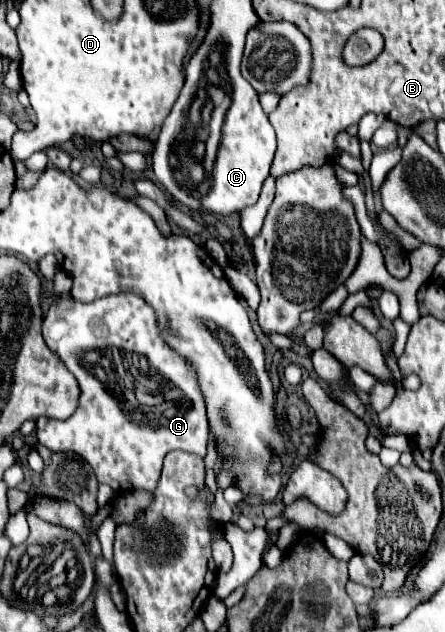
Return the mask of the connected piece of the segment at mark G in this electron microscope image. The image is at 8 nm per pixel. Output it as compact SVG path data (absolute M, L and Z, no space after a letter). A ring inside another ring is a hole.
M117 293L117 295L107 295L103 299L97 299L93 303L79 303L79 301L65 301L63 303L55 303L49 311L47 317L43 321L43 339L45 345L61 359L61 363L75 375L79 389L81 389L81 397L79 397L79 407L77 411L65 419L65 421L55 421L49 417L39 417L37 419L37 441L43 443L45 447L49 447L51 451L73 451L79 457L85 457L85 461L93 467L99 483L107 483L111 485L115 491L125 491L125 489L147 489L153 491L157 487L159 475L161 475L161 465L163 465L163 457L165 453L173 451L173 449L181 449L199 457L205 457L207 451L207 439L209 439L209 419L207 419L207 405L205 405L205 397L201 393L201 387L197 383L197 373L191 365L191 361L183 359L163 337L161 337L161 329L159 329L159 321L157 315L153 311L151 305L147 305L137 293ZM101 361L105 361L105 369L101 369L101 381L97 381L97 377L93 377L93 369L97 369L97 365L101 365ZM145 397L153 397L151 403L143 403L141 399Z

